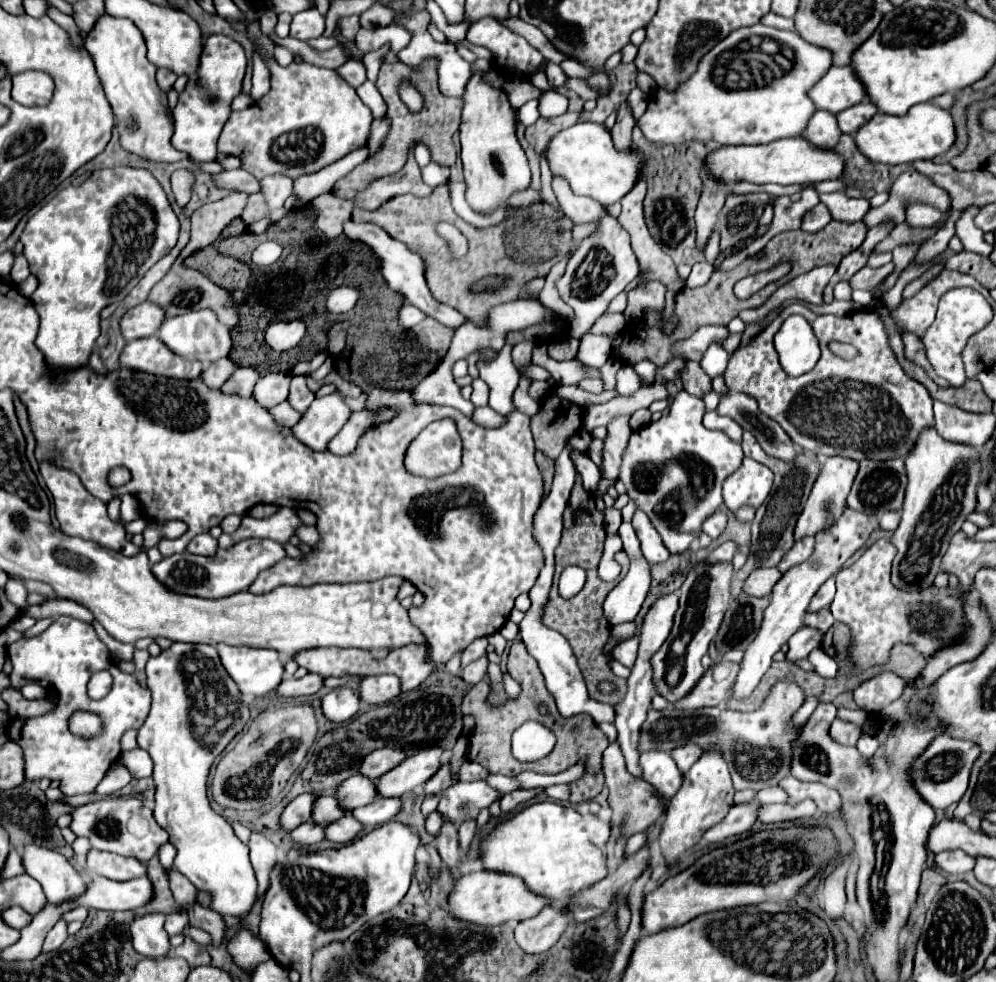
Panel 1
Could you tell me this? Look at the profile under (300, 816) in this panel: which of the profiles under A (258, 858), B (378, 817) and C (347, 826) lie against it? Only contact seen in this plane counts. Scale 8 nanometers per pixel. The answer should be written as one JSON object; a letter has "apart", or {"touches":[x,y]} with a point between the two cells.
{"A":"apart","B":"apart","C":"apart"}

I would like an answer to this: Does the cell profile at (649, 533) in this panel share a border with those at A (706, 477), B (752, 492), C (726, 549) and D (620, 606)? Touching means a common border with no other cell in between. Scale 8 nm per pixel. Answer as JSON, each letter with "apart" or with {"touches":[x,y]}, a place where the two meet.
{"A":{"touches":[656,530]},"B":"apart","C":"apart","D":{"touches":[639,545]}}

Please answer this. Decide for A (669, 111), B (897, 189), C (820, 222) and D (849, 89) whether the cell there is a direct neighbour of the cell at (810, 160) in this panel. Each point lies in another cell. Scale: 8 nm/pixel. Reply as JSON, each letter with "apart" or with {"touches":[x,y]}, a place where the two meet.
{"A":{"touches":[763,143]},"B":"apart","C":"apart","D":"apart"}

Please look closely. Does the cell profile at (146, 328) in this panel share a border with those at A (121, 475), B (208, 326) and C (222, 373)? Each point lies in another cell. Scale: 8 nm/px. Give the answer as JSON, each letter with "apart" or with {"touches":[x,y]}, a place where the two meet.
{"A":"apart","B":{"touches":[161,325]},"C":"apart"}

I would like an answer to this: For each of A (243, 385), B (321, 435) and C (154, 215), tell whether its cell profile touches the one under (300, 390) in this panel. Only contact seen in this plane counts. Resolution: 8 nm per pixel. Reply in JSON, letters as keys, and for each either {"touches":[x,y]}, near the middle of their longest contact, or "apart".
{"A":"apart","B":{"touches":[309,405]},"C":"apart"}

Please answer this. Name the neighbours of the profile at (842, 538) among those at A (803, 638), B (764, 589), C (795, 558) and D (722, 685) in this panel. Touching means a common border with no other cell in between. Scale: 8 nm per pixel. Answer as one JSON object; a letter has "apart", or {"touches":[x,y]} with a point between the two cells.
{"A":{"touches":[794,633]},"B":{"touches":[776,583]},"C":{"touches":[806,560]},"D":{"touches":[735,680]}}

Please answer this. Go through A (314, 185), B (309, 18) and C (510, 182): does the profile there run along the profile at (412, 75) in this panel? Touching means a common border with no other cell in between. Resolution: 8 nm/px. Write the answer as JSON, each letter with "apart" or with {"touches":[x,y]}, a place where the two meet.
{"A":{"touches":[348,173]},"B":"apart","C":{"touches":[460,113]}}

